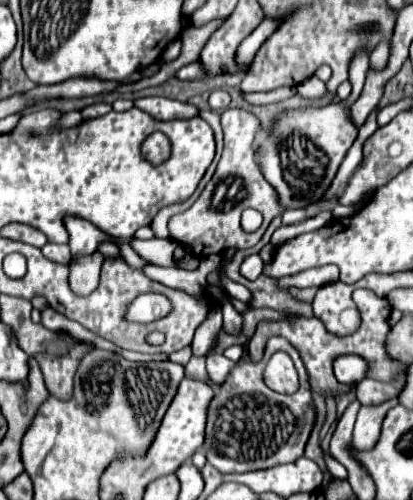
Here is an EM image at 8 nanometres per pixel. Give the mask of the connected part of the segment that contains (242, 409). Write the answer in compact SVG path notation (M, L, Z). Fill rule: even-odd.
M271 337L265 345L265 355L259 363L253 363L245 355L227 375L221 389L209 403L205 443L203 451L207 461L221 473L241 473L269 469L273 465L293 463L303 457L305 443L315 425L315 405L307 371L299 357L299 351L285 337ZM275 351L285 351L299 373L299 391L295 395L281 395L271 391L263 383L263 369Z

